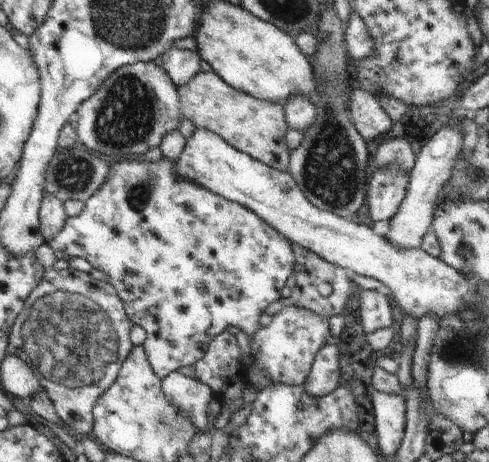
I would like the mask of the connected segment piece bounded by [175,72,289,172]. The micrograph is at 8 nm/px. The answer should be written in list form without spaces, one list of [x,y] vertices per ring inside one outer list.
[[[197,72],[187,84],[177,86],[179,110],[197,130],[213,132],[235,150],[251,156],[253,160],[275,168],[279,172],[289,170],[289,148],[285,146],[285,110],[279,104],[257,100],[243,94],[223,82],[215,72]]]

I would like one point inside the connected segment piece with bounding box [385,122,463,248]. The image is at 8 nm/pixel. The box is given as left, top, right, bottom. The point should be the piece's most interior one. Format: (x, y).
(433, 164)

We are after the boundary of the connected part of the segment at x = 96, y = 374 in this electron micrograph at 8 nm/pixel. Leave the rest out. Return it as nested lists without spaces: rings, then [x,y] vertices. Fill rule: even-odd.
[[[49,268],[39,288],[31,292],[25,304],[25,312],[17,318],[13,326],[9,354],[21,356],[41,374],[45,392],[55,402],[57,414],[63,418],[63,424],[67,426],[67,430],[77,438],[85,438],[85,436],[91,436],[93,432],[95,400],[115,384],[121,364],[123,360],[127,360],[133,348],[133,342],[129,340],[131,326],[133,324],[127,318],[123,302],[119,300],[119,296],[115,294],[109,282],[93,280],[91,274],[77,272],[73,268],[67,268],[63,272]]]

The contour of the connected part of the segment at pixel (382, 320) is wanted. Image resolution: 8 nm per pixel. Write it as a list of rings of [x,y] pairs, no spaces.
[[[359,290],[359,324],[365,336],[373,334],[375,330],[391,328],[391,310],[387,296],[375,290]]]

